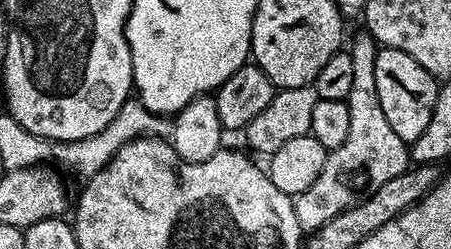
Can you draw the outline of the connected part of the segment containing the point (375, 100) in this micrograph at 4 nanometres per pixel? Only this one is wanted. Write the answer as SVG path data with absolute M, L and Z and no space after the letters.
M361 32L354 39L349 39L348 50L350 46L350 71L348 77L350 79L350 91L346 93L345 101L348 104L348 140L344 140L344 144L340 148L329 151L324 160L324 169L320 171L320 176L316 176L316 180L304 192L293 195L294 207L296 208L296 216L300 220L303 231L309 232L320 228L328 220L332 220L336 216L340 216L340 212L344 212L348 208L352 208L357 202L363 202L369 194L374 194L380 188L384 188L384 184L388 184L394 177L400 176L400 172L404 172L411 165L412 159L408 149L408 143L400 140L400 136L396 136L396 131L393 130L392 124L388 124L388 116L384 116L384 108L380 108L380 96L376 96L376 56L379 52L379 45L375 42L374 37L368 32Z

